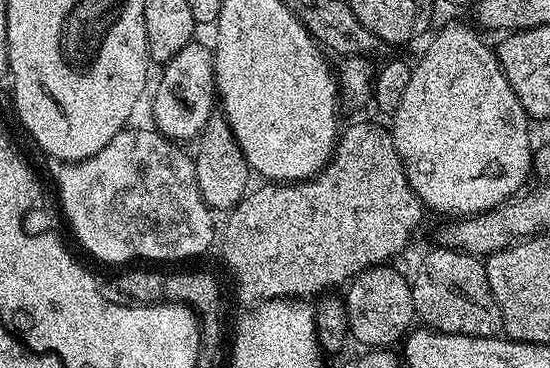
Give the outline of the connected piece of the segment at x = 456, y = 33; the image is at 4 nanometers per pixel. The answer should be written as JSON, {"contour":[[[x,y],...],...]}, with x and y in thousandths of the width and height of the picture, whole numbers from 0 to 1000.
{"contour":[[[842,57],[816,60],[785,106],[784,125],[769,144],[769,158],[762,168],[753,168],[744,231],[715,304],[713,329],[707,332],[711,375],[722,399],[722,421],[736,454],[736,476],[744,486],[747,514],[778,571],[793,568],[798,579],[822,579],[818,587],[827,595],[849,592],[858,582],[878,579],[887,568],[905,568],[915,549],[931,543],[953,511],[949,503],[956,497],[958,476],[962,481],[969,465],[969,391],[965,394],[965,361],[958,353],[958,337],[962,337],[958,304],[947,291],[940,258],[933,258],[933,236],[925,236],[925,215],[918,215],[902,136],[895,125],[891,133],[878,114],[876,95],[880,98],[862,65],[851,63],[847,68]]]}

